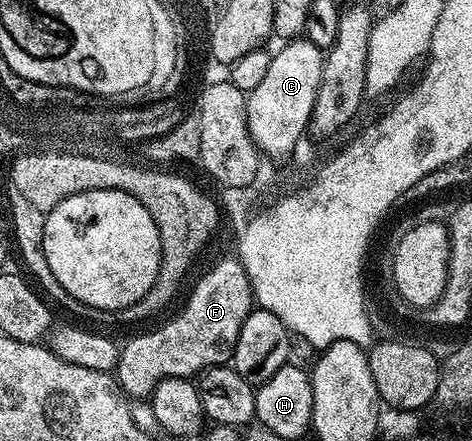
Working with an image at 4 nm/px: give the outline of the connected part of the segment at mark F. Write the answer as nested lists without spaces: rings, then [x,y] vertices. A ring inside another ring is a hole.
[[[237,258],[214,263],[190,291],[190,300],[175,319],[155,331],[146,331],[121,344],[116,368],[116,382],[131,400],[145,400],[162,379],[197,377],[210,367],[229,364],[234,357],[240,329],[250,316],[256,300],[250,279]]]

